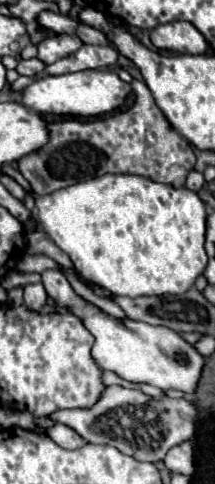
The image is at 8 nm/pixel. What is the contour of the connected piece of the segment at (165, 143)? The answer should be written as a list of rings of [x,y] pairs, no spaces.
[[[132,79],[130,85],[138,91],[138,99],[126,111],[94,121],[64,119],[46,125],[50,133],[48,143],[42,145],[42,149],[18,159],[18,169],[36,195],[48,195],[106,173],[142,175],[150,177],[150,181],[166,183],[176,189],[184,187],[186,175],[196,165],[192,145],[168,123],[164,113],[156,107],[144,81]]]

